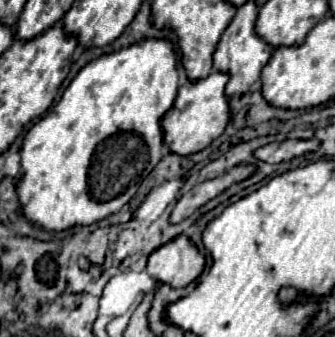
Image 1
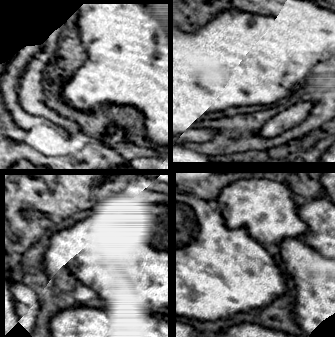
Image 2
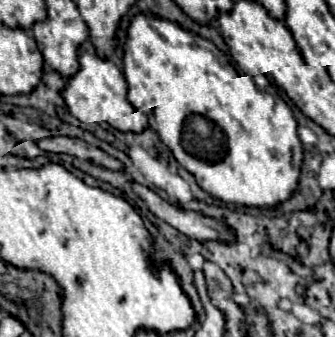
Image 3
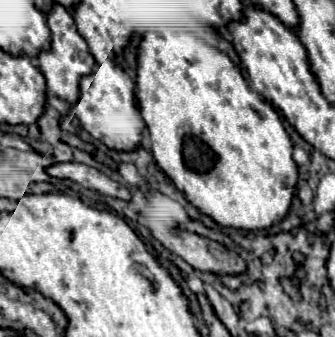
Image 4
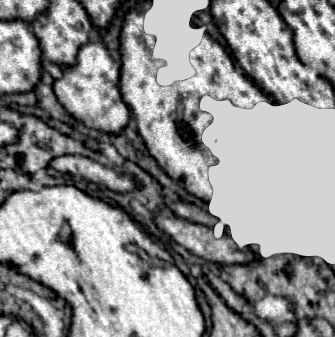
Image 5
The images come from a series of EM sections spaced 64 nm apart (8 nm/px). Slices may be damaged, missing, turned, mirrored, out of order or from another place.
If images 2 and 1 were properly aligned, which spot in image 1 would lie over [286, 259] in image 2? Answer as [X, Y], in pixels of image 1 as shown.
[190, 55]

